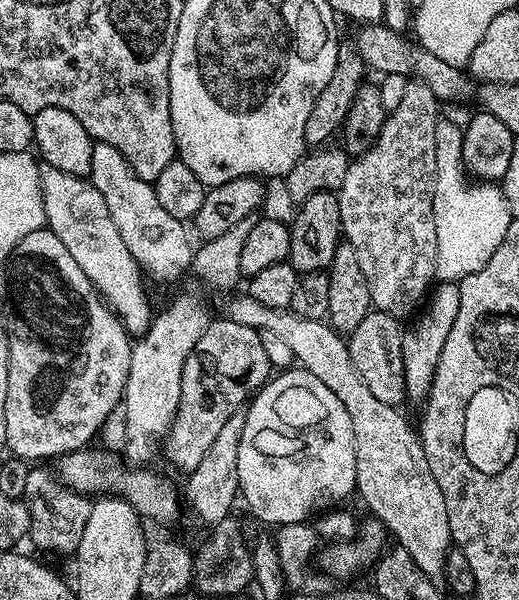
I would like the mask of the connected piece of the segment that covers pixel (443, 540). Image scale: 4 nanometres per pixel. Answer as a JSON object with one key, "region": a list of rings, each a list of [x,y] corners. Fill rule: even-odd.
{"region":[[[245,293],[232,301],[229,319],[258,331],[266,329],[279,335],[291,347],[296,364],[300,368],[306,369],[311,375],[315,375],[315,379],[323,379],[323,384],[331,387],[331,391],[335,391],[339,403],[343,403],[343,408],[347,411],[347,419],[351,419],[353,442],[357,445],[355,451],[356,492],[361,493],[366,507],[373,512],[370,514],[376,520],[384,523],[392,540],[394,537],[397,540],[394,542],[400,548],[405,549],[407,555],[411,555],[411,559],[415,559],[419,571],[423,571],[423,575],[427,575],[432,581],[444,582],[445,564],[453,545],[453,536],[447,519],[447,503],[443,503],[443,491],[439,487],[439,483],[435,483],[435,475],[431,475],[431,467],[427,463],[427,455],[421,446],[418,432],[414,426],[413,429],[409,426],[408,419],[400,413],[402,410],[398,406],[388,405],[380,399],[375,399],[375,395],[369,390],[367,383],[363,383],[359,371],[355,371],[355,363],[351,363],[346,338],[338,333],[328,320],[316,321],[300,317],[299,314],[288,308],[272,309]]]}

